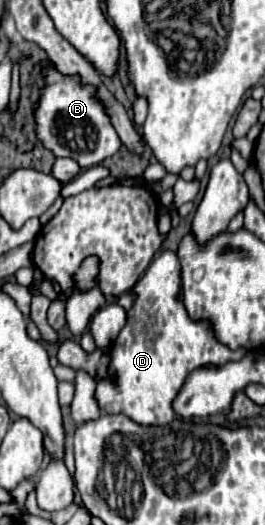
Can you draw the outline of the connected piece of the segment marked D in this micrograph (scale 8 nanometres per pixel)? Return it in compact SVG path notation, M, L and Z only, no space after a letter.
M162 251L138 279L132 293L136 295L136 301L126 311L126 325L110 347L108 375L96 383L96 401L102 413L124 413L138 425L166 425L174 419L176 413L172 403L194 369L236 361L236 357L242 357L244 351L230 351L216 339L210 321L196 321L188 315L180 299L180 261L174 251Z

